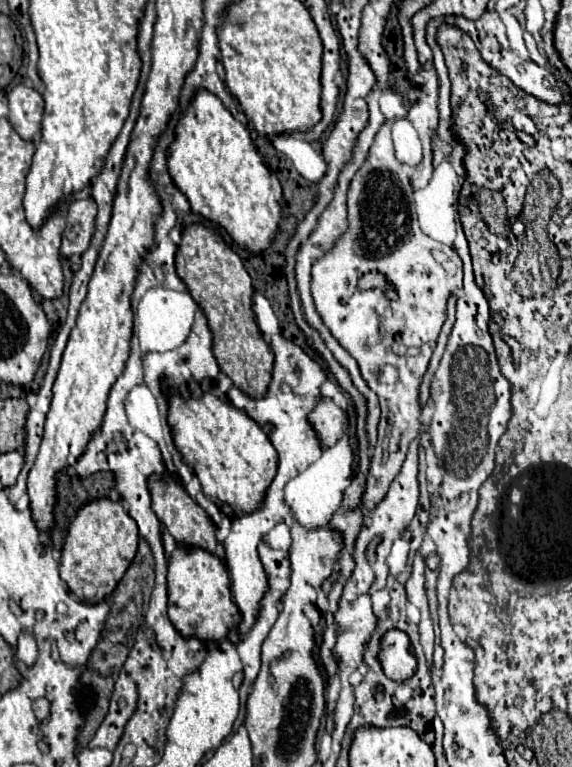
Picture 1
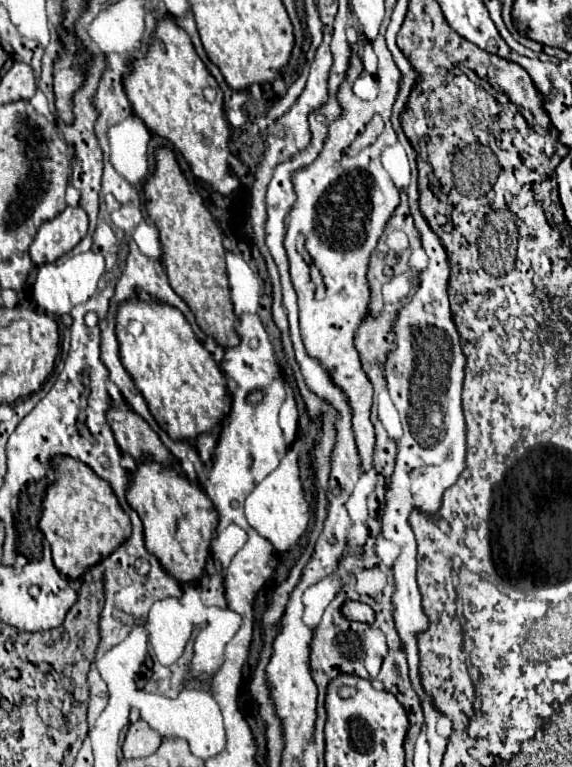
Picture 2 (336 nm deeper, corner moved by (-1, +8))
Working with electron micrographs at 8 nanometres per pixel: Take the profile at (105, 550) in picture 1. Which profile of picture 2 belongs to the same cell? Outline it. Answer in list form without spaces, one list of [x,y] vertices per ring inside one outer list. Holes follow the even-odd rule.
[[[57,457],[53,459],[53,469],[57,477],[43,499],[39,529],[51,543],[55,567],[69,579],[81,579],[127,539],[131,533],[131,519],[121,509],[111,485],[83,461]]]

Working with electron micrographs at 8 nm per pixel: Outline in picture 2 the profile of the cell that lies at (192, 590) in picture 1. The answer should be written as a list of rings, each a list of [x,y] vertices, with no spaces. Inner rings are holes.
[[[147,461],[139,463],[137,471],[131,475],[127,501],[143,521],[147,551],[159,559],[167,575],[175,577],[179,583],[201,581],[209,559],[211,539],[219,525],[219,515],[205,491],[181,477],[175,469]]]

